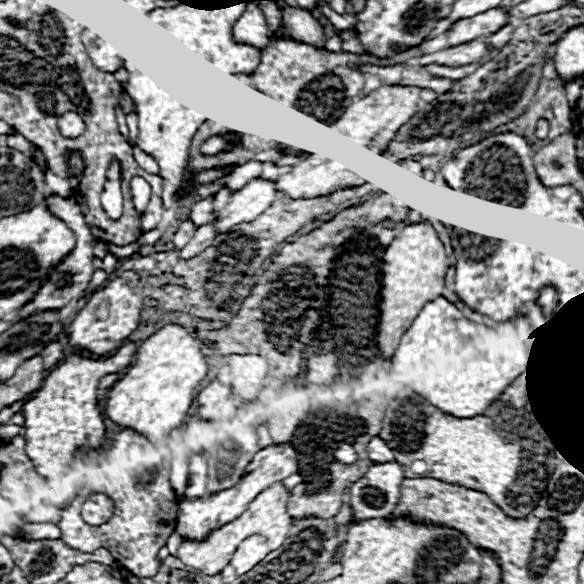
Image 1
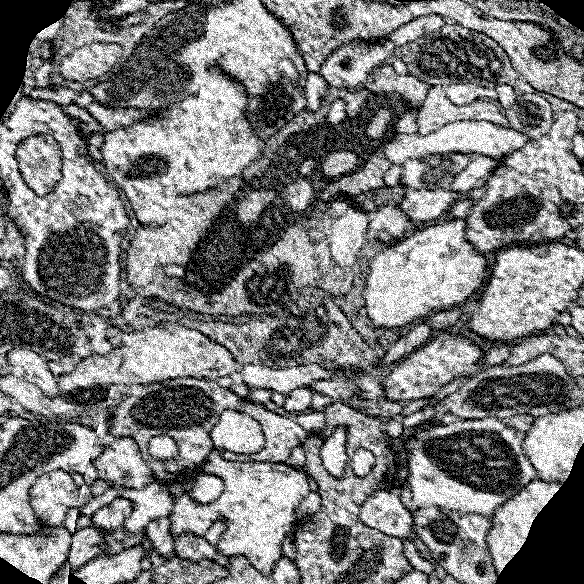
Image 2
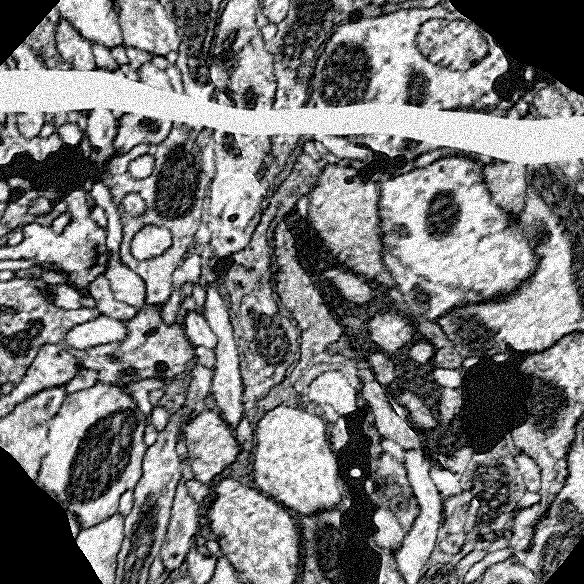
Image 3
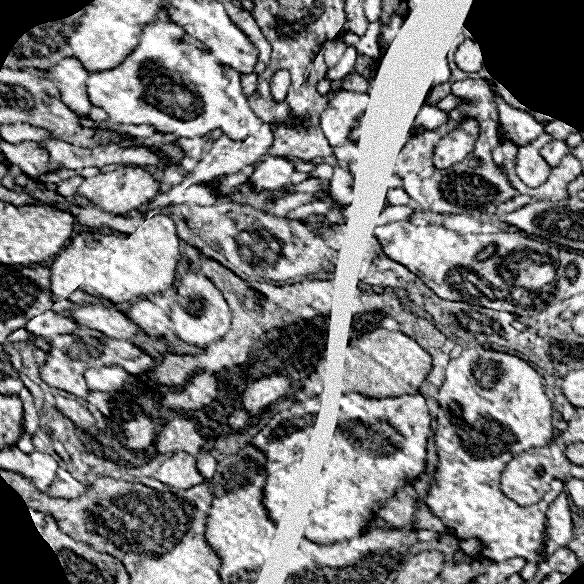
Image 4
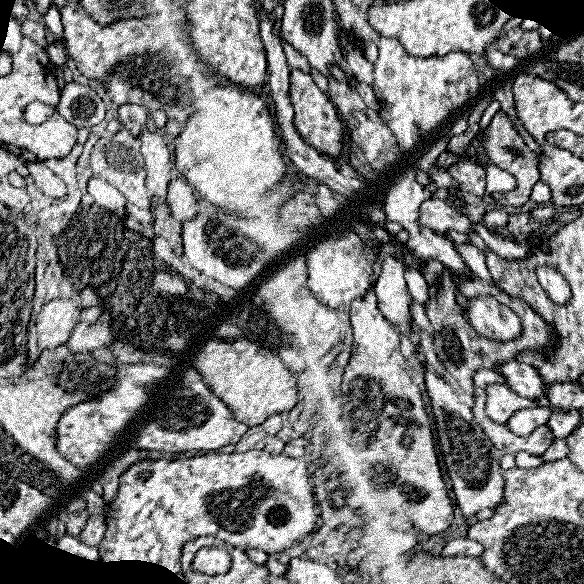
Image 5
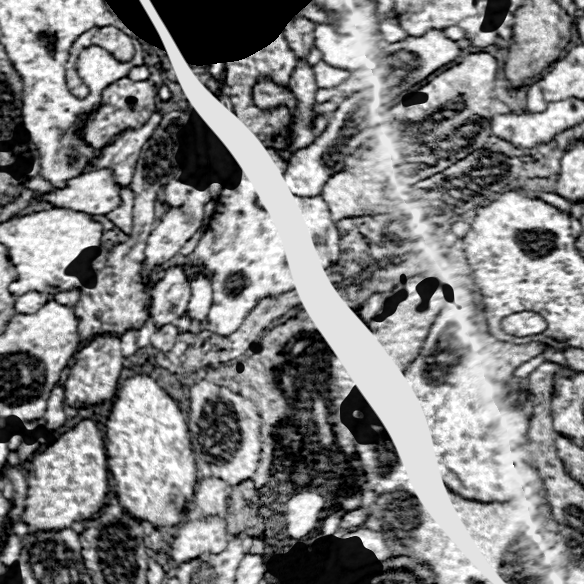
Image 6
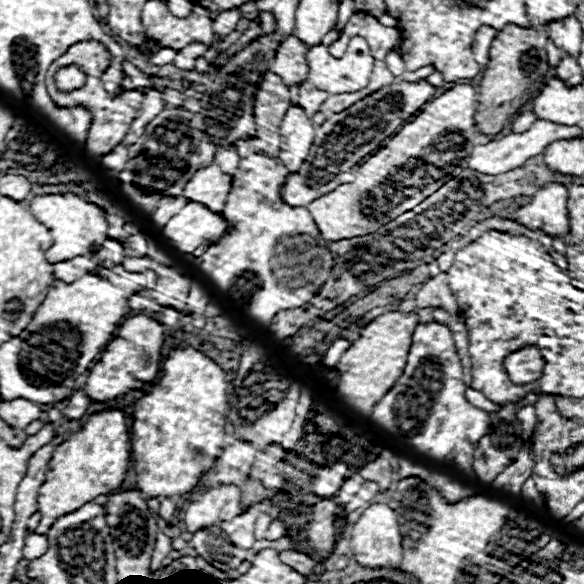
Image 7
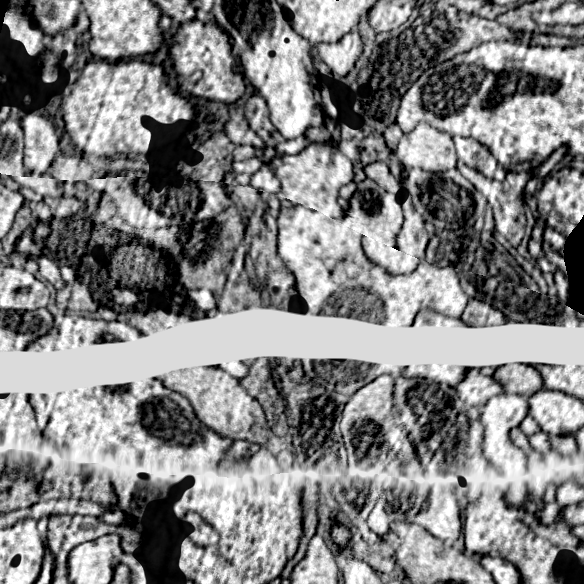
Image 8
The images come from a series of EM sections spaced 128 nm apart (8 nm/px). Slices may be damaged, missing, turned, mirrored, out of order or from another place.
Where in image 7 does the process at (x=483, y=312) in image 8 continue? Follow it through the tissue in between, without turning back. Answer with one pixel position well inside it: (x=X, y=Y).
(x=273, y=102)

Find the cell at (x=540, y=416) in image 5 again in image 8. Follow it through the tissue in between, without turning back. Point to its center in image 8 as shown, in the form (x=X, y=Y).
(x=500, y=414)

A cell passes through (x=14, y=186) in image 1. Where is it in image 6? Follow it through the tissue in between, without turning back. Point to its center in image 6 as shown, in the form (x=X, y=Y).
(x=95, y=192)

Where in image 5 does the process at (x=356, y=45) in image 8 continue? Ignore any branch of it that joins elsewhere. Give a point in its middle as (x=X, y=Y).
(x=421, y=103)

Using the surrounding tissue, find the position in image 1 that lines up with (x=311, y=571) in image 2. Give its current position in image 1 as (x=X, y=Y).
(x=93, y=62)

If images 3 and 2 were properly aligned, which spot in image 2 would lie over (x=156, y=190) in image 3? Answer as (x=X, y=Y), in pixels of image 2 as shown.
(x=191, y=425)

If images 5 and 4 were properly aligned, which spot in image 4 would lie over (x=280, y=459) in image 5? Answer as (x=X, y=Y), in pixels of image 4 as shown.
(x=453, y=376)

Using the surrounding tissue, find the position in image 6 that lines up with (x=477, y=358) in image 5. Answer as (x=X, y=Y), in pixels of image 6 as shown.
(x=302, y=99)

